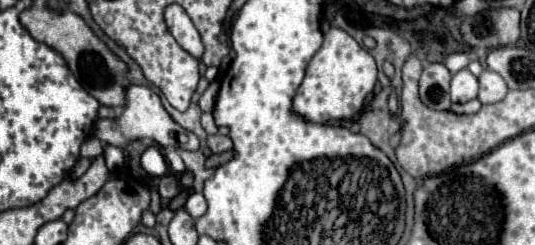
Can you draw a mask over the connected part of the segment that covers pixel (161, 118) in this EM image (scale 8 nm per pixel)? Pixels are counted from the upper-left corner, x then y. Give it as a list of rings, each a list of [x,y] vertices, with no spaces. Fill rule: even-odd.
[[[130,85],[128,87],[124,111],[114,121],[112,119],[98,119],[96,127],[94,127],[94,135],[98,139],[106,139],[108,145],[114,145],[120,149],[124,149],[130,141],[136,141],[136,139],[152,139],[160,147],[176,147],[176,149],[180,147],[180,149],[188,149],[188,151],[198,149],[198,137],[194,133],[186,131],[182,125],[178,125],[170,117],[170,113],[164,109],[160,97],[142,85]]]

